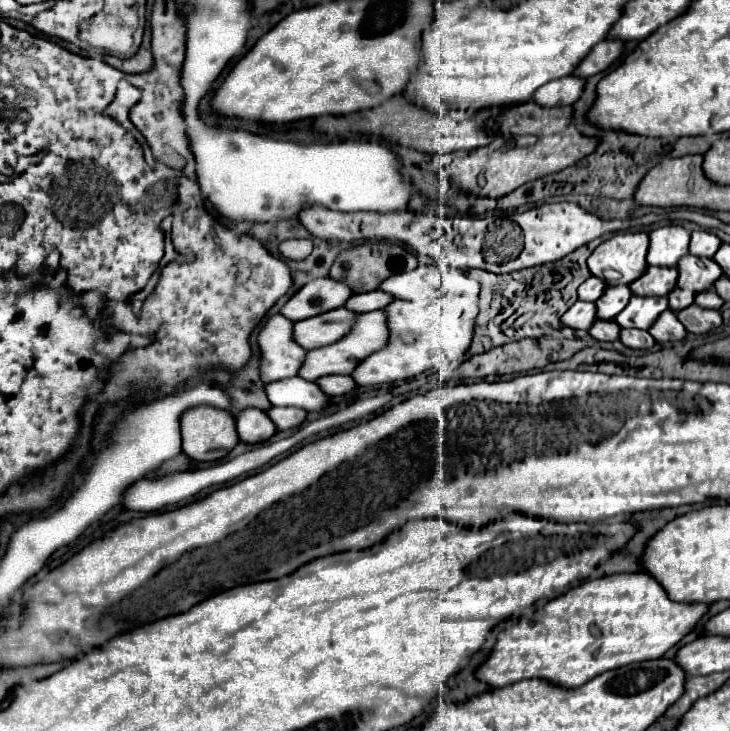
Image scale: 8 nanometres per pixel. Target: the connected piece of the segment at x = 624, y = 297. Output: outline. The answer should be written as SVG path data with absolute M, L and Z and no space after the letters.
M610 284L596 302L598 318L614 320L614 316L628 304L630 296L632 296L632 290L628 288L628 284Z

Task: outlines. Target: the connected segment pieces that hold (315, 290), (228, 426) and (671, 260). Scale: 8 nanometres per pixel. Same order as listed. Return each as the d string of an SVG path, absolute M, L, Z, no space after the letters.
M316 278L308 282L304 288L300 288L280 310L286 318L292 322L306 320L330 310L336 310L346 304L346 300L352 296L352 288L348 284L342 284L334 278Z
M210 406L190 408L180 418L182 428L182 452L196 462L216 462L228 456L228 452L240 442L236 434L236 420L226 410L214 410Z
M668 224L650 232L648 264L652 266L676 266L682 256L688 254L690 232L684 226Z

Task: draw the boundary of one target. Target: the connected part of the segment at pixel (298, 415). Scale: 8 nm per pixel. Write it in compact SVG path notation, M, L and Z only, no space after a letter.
M270 408L268 418L274 422L276 430L290 430L306 420L306 412L298 408Z

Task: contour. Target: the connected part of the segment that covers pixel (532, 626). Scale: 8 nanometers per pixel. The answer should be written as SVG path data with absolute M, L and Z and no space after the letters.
M622 572L596 580L586 580L580 586L568 590L566 594L550 600L530 618L524 618L518 624L506 628L490 660L476 672L476 676L490 688L504 688L526 678L544 678L564 688L576 688L602 672L662 656L672 646L676 646L688 632L692 632L696 622L706 612L708 604L670 600L664 586L648 572Z

